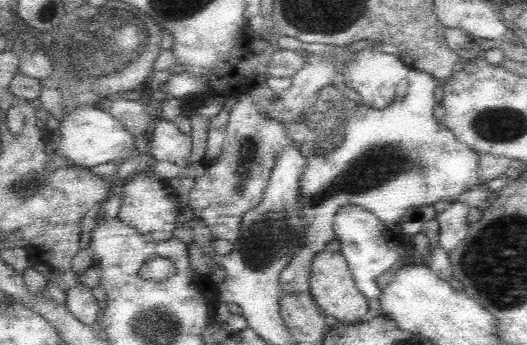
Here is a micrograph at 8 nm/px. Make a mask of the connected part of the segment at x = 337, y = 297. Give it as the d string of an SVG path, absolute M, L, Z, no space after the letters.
M320 251L314 255L310 265L309 293L324 314L332 315L338 322L354 323L368 311L369 300L356 287L352 272L341 251Z

